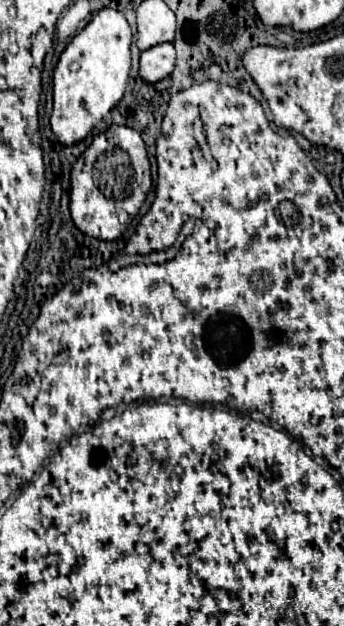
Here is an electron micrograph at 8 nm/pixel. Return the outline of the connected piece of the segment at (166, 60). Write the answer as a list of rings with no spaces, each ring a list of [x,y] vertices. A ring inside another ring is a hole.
[[[160,43],[156,47],[150,47],[140,55],[140,77],[148,83],[156,83],[172,73],[174,63],[176,53],[172,43]]]

